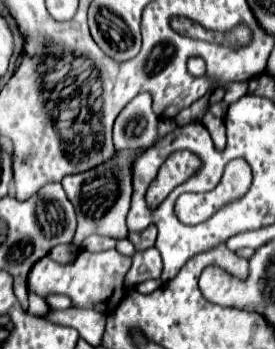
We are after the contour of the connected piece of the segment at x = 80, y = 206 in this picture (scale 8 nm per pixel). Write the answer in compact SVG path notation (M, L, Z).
M120 149L106 163L88 169L84 173L66 175L62 179L62 187L70 203L74 205L78 217L78 229L72 239L76 247L80 247L82 241L92 233L108 235L112 239L128 237L126 215L130 209L130 195L132 195L132 165L140 153L144 153L144 149Z

